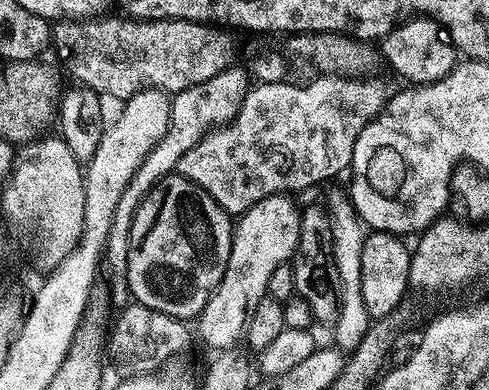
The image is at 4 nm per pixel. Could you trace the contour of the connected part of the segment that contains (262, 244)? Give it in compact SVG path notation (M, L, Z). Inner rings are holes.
M287 194L270 196L257 202L234 221L225 274L197 317L199 334L211 350L232 348L240 343L248 316L267 296L269 277L273 275L273 270L288 263L296 255L301 208L291 200L294 199Z

